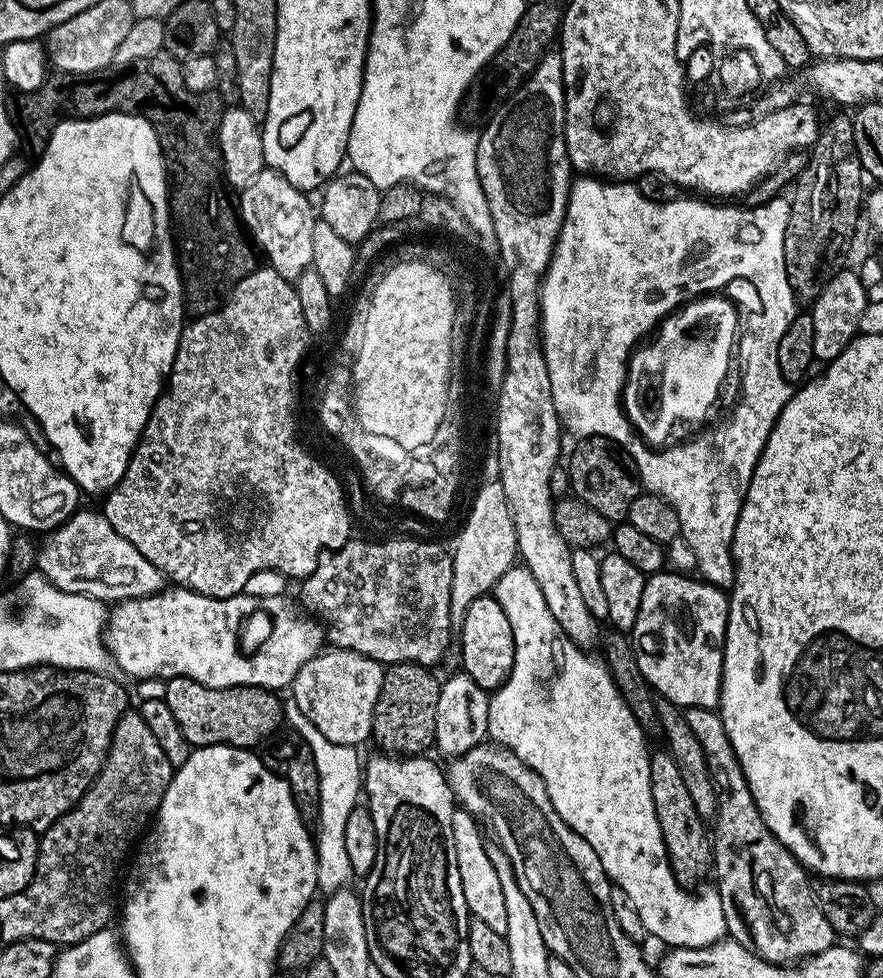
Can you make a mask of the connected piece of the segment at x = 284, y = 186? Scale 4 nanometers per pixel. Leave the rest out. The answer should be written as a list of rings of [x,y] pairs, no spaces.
[[[265,166],[239,193],[238,215],[243,227],[250,233],[255,247],[267,263],[282,278],[295,282],[303,272],[309,271],[314,258],[313,235],[318,219],[317,209],[300,189],[290,186],[281,172]]]

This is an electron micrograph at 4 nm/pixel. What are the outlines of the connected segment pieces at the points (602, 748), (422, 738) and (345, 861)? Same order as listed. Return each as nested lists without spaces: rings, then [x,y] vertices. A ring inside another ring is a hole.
[[[513,566],[506,574],[502,574],[502,578],[495,586],[494,595],[496,601],[502,606],[502,610],[506,610],[506,618],[510,618],[510,630],[514,630],[514,666],[510,670],[504,685],[491,693],[490,718],[488,719],[489,737],[501,748],[510,749],[518,759],[526,762],[526,766],[530,766],[540,775],[546,786],[546,794],[550,794],[550,802],[554,802],[554,810],[558,810],[561,818],[579,836],[586,838],[586,842],[590,842],[590,846],[594,846],[594,854],[598,854],[598,858],[602,862],[602,870],[606,870],[609,880],[612,881],[615,887],[626,890],[630,902],[634,902],[634,906],[642,918],[644,931],[649,937],[657,936],[662,943],[668,944],[664,946],[671,946],[672,948],[706,948],[710,944],[715,944],[718,940],[725,939],[728,927],[726,926],[719,891],[697,891],[693,894],[691,891],[681,888],[680,883],[676,880],[676,875],[672,873],[672,868],[668,864],[668,851],[664,845],[662,830],[658,826],[658,818],[654,814],[654,798],[650,798],[650,762],[648,761],[650,747],[648,748],[647,744],[649,741],[646,739],[642,726],[634,718],[634,714],[630,714],[630,706],[626,706],[622,694],[614,686],[607,667],[597,657],[596,661],[592,654],[579,648],[564,633],[562,626],[558,626],[558,622],[554,622],[554,614],[550,614],[550,606],[546,606],[546,598],[542,598],[542,590],[538,590],[538,582],[534,582],[534,574],[530,574],[528,568]]]
[[[396,663],[389,665],[384,672],[382,690],[379,691],[378,702],[375,703],[374,720],[371,722],[371,739],[389,755],[421,755],[435,745],[435,719],[438,710],[438,694],[441,681],[436,680],[435,673],[416,663]]]
[[[290,696],[282,702],[282,714],[287,725],[296,732],[314,754],[315,769],[318,770],[318,814],[314,821],[314,843],[316,846],[316,886],[321,893],[331,894],[349,887],[353,883],[350,858],[346,854],[346,822],[358,807],[362,796],[362,756],[351,744],[330,742],[318,733],[318,728],[298,707],[298,702]]]

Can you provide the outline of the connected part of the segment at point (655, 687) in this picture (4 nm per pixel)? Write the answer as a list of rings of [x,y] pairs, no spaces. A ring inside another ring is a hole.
[[[661,570],[651,573],[645,579],[644,589],[642,590],[642,606],[638,610],[638,618],[634,622],[630,633],[633,648],[636,650],[638,658],[638,670],[642,670],[642,678],[652,687],[653,693],[657,697],[669,700],[677,708],[716,708],[720,702],[720,683],[722,682],[722,662],[724,661],[724,635],[728,625],[728,596],[725,589],[715,588],[713,584],[705,582],[703,579],[695,578],[691,580],[691,575],[681,574],[676,570]]]

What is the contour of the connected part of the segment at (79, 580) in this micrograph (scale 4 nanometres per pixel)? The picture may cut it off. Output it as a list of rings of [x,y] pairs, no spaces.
[[[77,510],[45,536],[48,537],[38,544],[35,567],[60,591],[92,596],[101,602],[119,602],[153,596],[165,587],[164,573],[146,562],[146,558],[110,526],[103,511]]]

